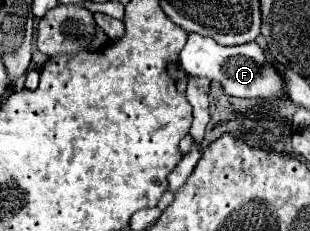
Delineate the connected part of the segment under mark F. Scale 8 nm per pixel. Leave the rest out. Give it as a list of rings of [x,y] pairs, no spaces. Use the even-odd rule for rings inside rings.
[[[189,33],[185,47],[179,53],[179,65],[195,77],[207,77],[223,87],[223,93],[237,99],[285,99],[287,79],[277,69],[277,63],[267,55],[259,43],[243,43],[237,47],[223,47],[217,41],[199,33]]]

